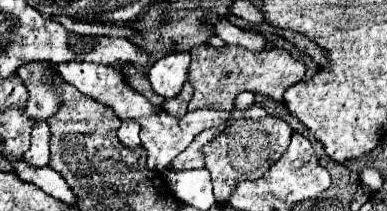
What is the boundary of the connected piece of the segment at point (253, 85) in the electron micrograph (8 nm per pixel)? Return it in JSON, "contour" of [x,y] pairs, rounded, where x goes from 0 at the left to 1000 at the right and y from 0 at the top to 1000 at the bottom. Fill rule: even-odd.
{"contour":[[[514,213],[494,242],[494,308],[488,308],[488,384],[504,422],[499,469],[488,479],[488,526],[504,517],[566,517],[597,526],[607,450],[623,431],[669,431],[690,441],[711,479],[731,469],[731,431],[778,384],[788,365],[788,299],[752,270],[752,251],[731,232],[695,232],[680,251],[654,251],[628,223],[581,213],[556,232],[545,213]]]}

